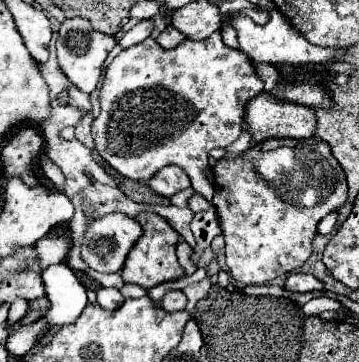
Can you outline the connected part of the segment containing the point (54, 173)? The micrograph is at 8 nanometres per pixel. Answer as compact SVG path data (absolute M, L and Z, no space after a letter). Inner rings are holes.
M40 157L40 161L38 161L38 167L42 169L44 177L52 181L52 185L54 185L56 189L64 191L64 183L66 183L66 177L64 177L64 173L62 173L62 169L60 169L58 165L54 165L54 163L48 163L48 159L42 159L42 157Z

